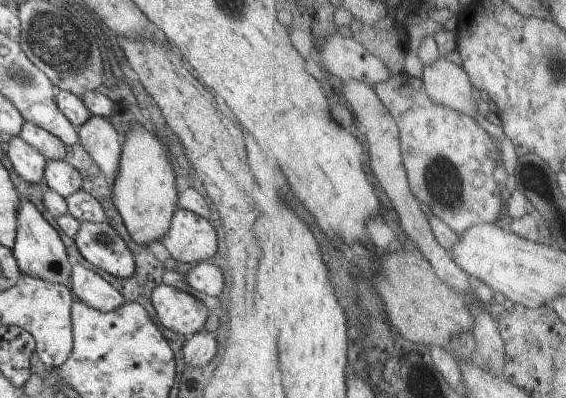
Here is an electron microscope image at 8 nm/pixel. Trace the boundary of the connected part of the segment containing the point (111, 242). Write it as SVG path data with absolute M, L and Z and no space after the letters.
M106 220L80 222L74 242L88 263L110 275L126 279L136 269L134 256L126 242Z

